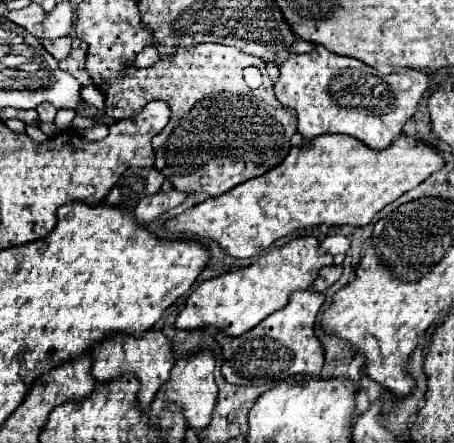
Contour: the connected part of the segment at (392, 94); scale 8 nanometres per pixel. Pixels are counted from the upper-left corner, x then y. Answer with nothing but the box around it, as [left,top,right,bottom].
[274,45,430,149]

